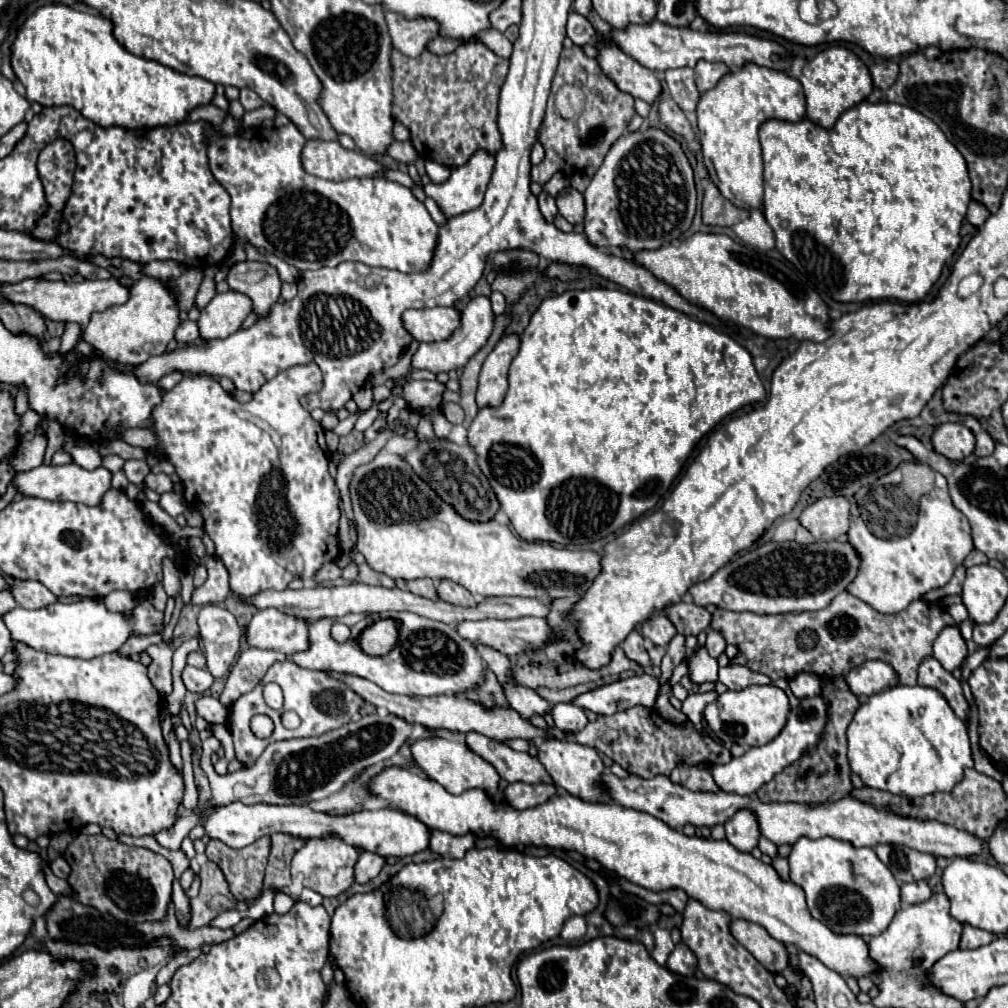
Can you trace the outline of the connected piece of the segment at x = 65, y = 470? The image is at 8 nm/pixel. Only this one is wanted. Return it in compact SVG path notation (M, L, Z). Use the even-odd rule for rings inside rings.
M77 464L39 466L29 472L15 474L13 482L23 496L37 496L37 498L45 498L45 500L71 500L71 502L81 502L87 506L99 506L105 492L111 490L111 472L103 466L99 466L95 470L85 470Z

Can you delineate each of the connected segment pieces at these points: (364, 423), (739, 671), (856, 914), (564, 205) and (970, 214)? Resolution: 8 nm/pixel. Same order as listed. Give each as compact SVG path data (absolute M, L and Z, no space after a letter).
M375 402L371 408L369 408L361 416L359 416L355 423L354 429L360 432L364 432L372 425L378 415L379 411L377 403Z
M725 666L719 668L718 681L723 682L729 690L743 690L751 684L769 684L771 680L763 674L755 674L745 666Z
M803 836L791 846L787 860L791 882L805 890L811 916L827 924L833 932L877 936L899 910L899 884L873 848L853 848L845 840L835 838L811 840Z
M571 186L557 194L557 208L559 208L559 214L571 224L579 224L585 218L583 196Z
M971 202L969 208L967 208L967 216L965 218L967 218L969 224L979 228L989 218L989 210L983 204L979 204L979 202Z

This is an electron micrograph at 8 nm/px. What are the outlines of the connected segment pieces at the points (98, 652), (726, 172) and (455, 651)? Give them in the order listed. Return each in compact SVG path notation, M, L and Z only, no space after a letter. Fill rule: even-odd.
M81 597L73 603L55 602L47 608L25 610L15 608L3 616L13 642L25 642L35 650L47 654L61 654L71 658L91 660L109 652L117 652L131 636L149 636L163 632L163 612L157 610L149 600L139 602L131 614L109 612L101 598Z
M747 62L739 72L727 72L713 90L701 94L695 112L705 166L721 194L735 206L761 208L763 160L757 130L769 118L785 122L799 122L805 118L801 82L785 72Z
M385 612L383 618L393 618L397 620L397 630L399 630L399 640L397 646L387 654L387 656L369 656L361 650L359 646L359 634L373 624L373 618L367 616L361 622L357 622L351 628L351 638L343 644L337 644L331 636L329 636L329 624L327 618L319 619L317 622L311 622L309 626L309 638L311 638L311 646L307 652L301 654L293 654L291 660L295 664L299 664L301 668L311 668L311 670L335 670L335 672L345 672L345 674L355 674L361 678L367 678L371 682L375 682L377 686L381 686L387 692L393 694L407 694L407 696L439 696L439 694L459 694L459 692L467 692L473 690L477 686L483 684L485 680L485 664L481 660L481 656L477 654L475 646L469 640L463 640L457 632L455 626L451 624L443 624L443 622L435 622L429 618L423 618L419 614L413 612ZM421 636L431 636L431 642L427 642Z

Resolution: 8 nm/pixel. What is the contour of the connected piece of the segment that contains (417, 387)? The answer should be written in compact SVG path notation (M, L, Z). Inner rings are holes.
M415 380L405 384L403 388L403 396L413 410L417 410L419 406L439 408L443 392L445 392L445 386L437 380Z

